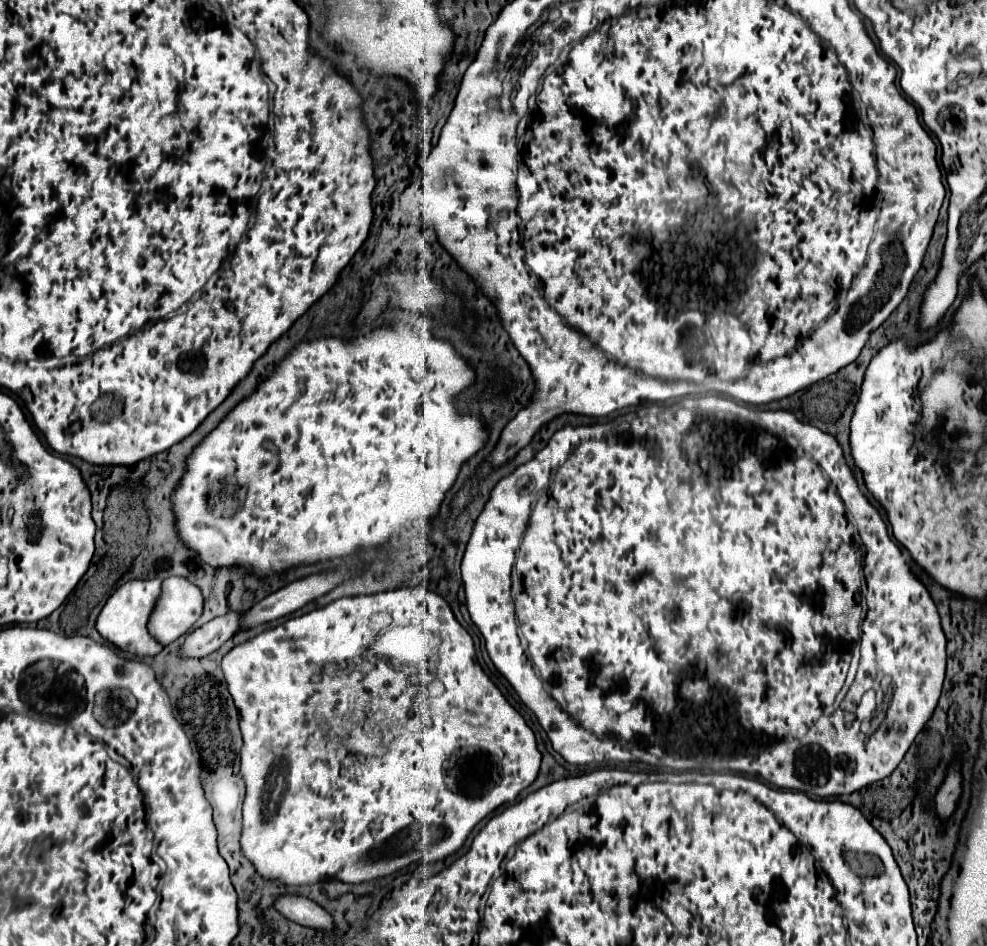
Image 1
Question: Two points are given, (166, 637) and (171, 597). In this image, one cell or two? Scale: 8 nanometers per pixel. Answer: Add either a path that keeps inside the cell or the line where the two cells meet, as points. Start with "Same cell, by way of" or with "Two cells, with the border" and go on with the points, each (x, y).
Same cell, by way of (164, 617)

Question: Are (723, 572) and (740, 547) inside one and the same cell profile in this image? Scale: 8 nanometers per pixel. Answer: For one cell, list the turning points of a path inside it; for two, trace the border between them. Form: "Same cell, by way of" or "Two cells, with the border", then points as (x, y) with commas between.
Same cell, by way of (725, 577)

